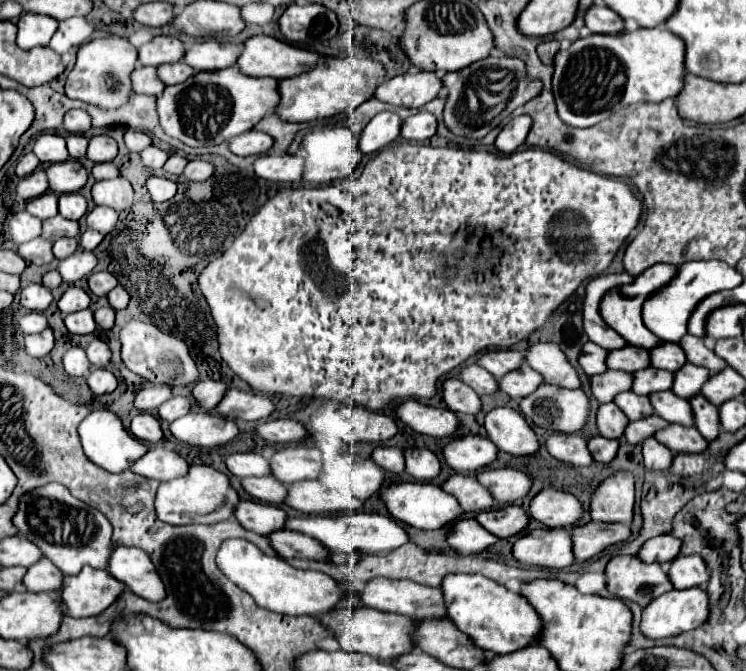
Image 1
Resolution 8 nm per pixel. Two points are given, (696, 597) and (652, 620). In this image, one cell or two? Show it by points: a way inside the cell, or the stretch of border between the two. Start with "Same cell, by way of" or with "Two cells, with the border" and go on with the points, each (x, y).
Same cell, by way of (651, 618)

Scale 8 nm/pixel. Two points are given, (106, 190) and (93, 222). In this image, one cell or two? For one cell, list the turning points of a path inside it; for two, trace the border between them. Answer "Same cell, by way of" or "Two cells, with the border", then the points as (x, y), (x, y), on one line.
Two cells, with the border (96, 205), (109, 206), (109, 208), (113, 208), (113, 210), (116, 210), (118, 213)

